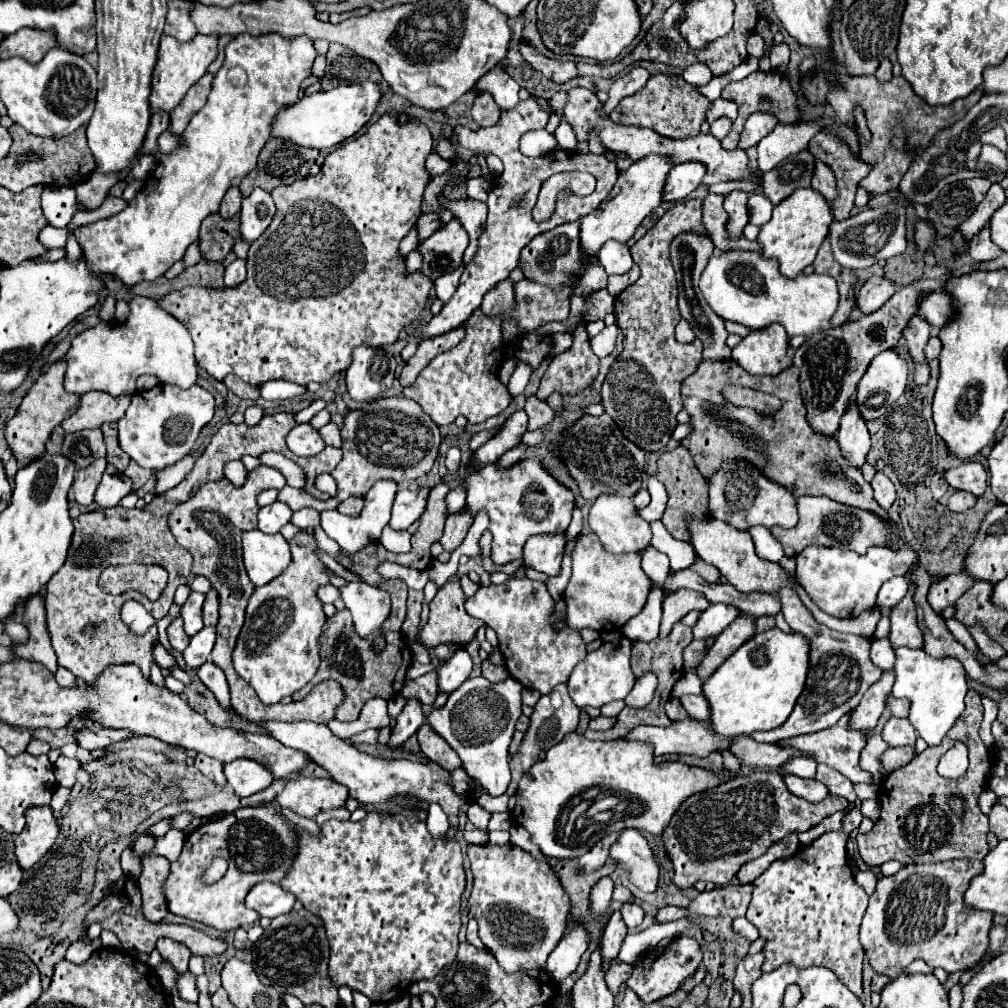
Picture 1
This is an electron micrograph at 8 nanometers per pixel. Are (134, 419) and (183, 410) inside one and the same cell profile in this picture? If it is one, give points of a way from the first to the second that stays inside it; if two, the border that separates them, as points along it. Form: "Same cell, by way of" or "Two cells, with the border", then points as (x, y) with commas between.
Same cell, by way of (143, 420), (165, 404)

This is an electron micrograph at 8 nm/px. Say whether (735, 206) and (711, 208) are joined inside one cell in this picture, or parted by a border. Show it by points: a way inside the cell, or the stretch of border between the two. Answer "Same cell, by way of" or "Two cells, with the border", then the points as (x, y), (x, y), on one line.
Two cells, with the border (725, 196), (723, 206), (726, 210), (726, 213), (728, 213), (728, 222), (725, 222), (725, 228), (729, 240), (740, 240), (743, 237)

